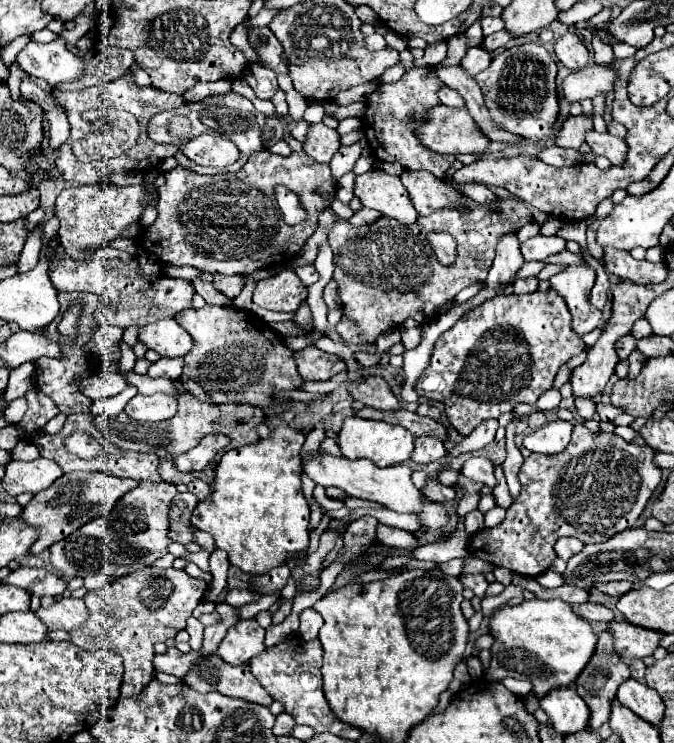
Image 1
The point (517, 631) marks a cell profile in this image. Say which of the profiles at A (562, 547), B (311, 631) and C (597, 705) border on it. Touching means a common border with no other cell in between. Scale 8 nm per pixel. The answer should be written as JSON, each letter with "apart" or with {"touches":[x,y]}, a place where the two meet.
{"A":"apart","B":"apart","C":{"touches":[589,660]}}

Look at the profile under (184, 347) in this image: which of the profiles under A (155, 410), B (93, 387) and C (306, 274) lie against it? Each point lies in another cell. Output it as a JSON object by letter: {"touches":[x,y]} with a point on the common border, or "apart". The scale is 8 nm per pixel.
{"A":"apart","B":"apart","C":"apart"}

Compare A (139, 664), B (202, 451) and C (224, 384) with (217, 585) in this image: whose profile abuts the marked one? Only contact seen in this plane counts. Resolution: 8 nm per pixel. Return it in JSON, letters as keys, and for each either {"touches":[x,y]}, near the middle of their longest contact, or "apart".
{"A":{"touches":[207,590]},"B":"apart","C":"apart"}

